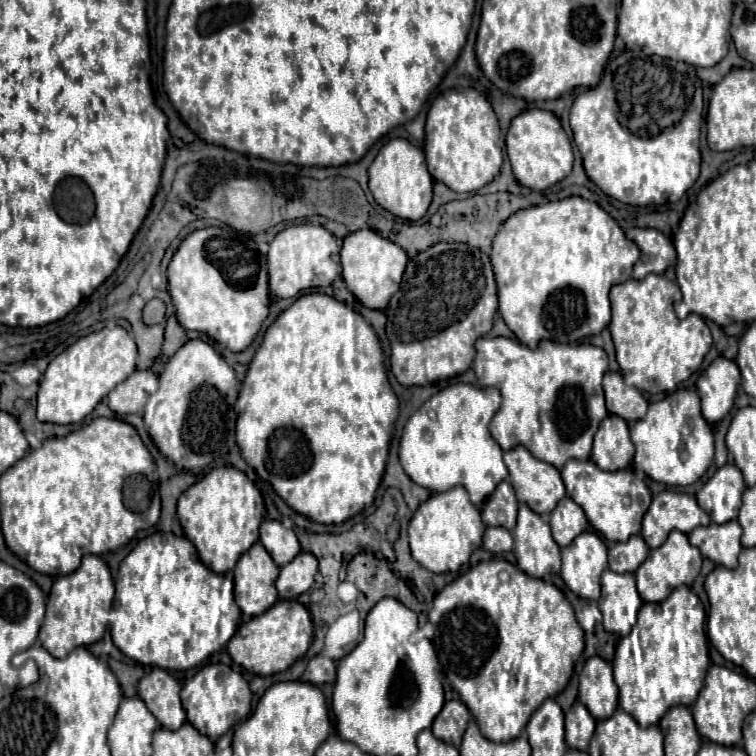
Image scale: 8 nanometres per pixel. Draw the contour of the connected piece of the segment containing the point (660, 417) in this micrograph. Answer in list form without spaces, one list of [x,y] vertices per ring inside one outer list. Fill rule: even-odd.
[[[679,389],[665,399],[651,403],[647,415],[633,423],[631,441],[637,449],[633,467],[653,481],[671,487],[695,483],[713,461],[713,433],[707,421],[701,417],[701,401],[697,393],[689,389]],[[681,445],[685,445],[683,451]]]

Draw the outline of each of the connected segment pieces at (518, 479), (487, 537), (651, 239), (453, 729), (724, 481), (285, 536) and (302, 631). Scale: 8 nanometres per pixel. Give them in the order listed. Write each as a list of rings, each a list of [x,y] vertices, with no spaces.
[[[515,447],[511,451],[505,451],[503,461],[509,469],[509,483],[513,485],[519,503],[529,505],[535,513],[539,513],[539,515],[551,513],[555,509],[555,505],[559,503],[559,499],[565,497],[565,485],[561,481],[559,471],[553,465],[535,459],[525,447]]]
[[[487,527],[483,535],[483,549],[489,553],[505,553],[513,549],[513,537],[507,529]]]
[[[627,229],[627,239],[631,239],[641,255],[633,269],[633,279],[641,281],[649,273],[665,273],[667,267],[675,265],[677,253],[673,241],[655,229]]]
[[[447,701],[441,713],[437,715],[437,721],[433,721],[431,731],[437,739],[453,747],[459,747],[469,719],[471,719],[471,713],[461,701]]]
[[[727,463],[721,467],[697,493],[697,503],[705,509],[713,523],[727,523],[737,519],[737,509],[741,507],[741,497],[745,491],[745,481],[741,471]]]
[[[263,521],[259,531],[259,541],[279,567],[291,563],[301,553],[293,529],[283,527],[279,521]]]
[[[277,601],[271,609],[241,625],[233,635],[233,641],[229,641],[227,651],[231,659],[249,673],[267,677],[287,671],[299,657],[303,657],[309,649],[311,637],[313,623],[307,607],[303,607],[299,601]]]

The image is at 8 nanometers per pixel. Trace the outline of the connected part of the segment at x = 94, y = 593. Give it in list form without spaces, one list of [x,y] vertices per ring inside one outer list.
[[[85,555],[77,571],[55,579],[46,603],[45,621],[39,631],[41,645],[57,659],[67,657],[75,647],[97,643],[109,625],[109,612],[115,597],[114,578],[107,563],[97,555]]]

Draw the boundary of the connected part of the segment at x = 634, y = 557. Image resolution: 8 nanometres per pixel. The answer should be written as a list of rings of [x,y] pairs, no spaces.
[[[633,535],[625,543],[613,543],[609,549],[609,569],[615,573],[633,573],[645,561],[649,547],[641,535]]]

